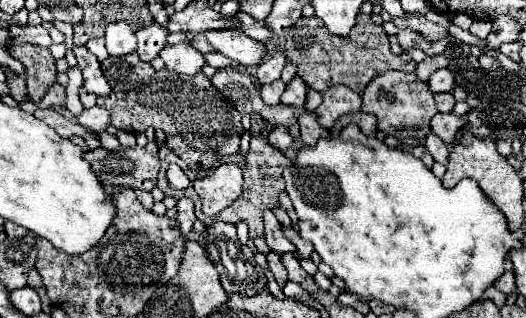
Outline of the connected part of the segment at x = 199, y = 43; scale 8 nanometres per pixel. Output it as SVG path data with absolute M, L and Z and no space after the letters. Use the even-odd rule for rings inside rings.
M185 32L185 35L192 38L192 46L194 46L202 54L215 52L215 49L213 49L213 47L211 47L211 45L207 41L204 32Z

